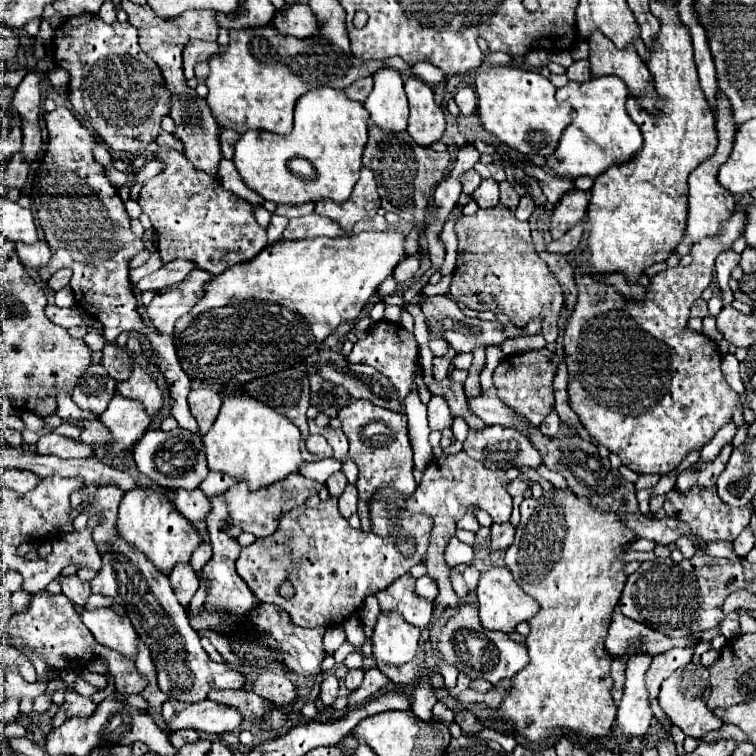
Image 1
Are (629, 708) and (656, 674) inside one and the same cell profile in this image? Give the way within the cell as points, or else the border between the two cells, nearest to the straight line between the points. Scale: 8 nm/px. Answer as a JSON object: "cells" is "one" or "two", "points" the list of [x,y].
{"cells":"two","points":[[650,703],[648,700],[649,694],[645,685],[644,678],[646,670],[650,667],[650,664],[652,663],[653,657]]}

